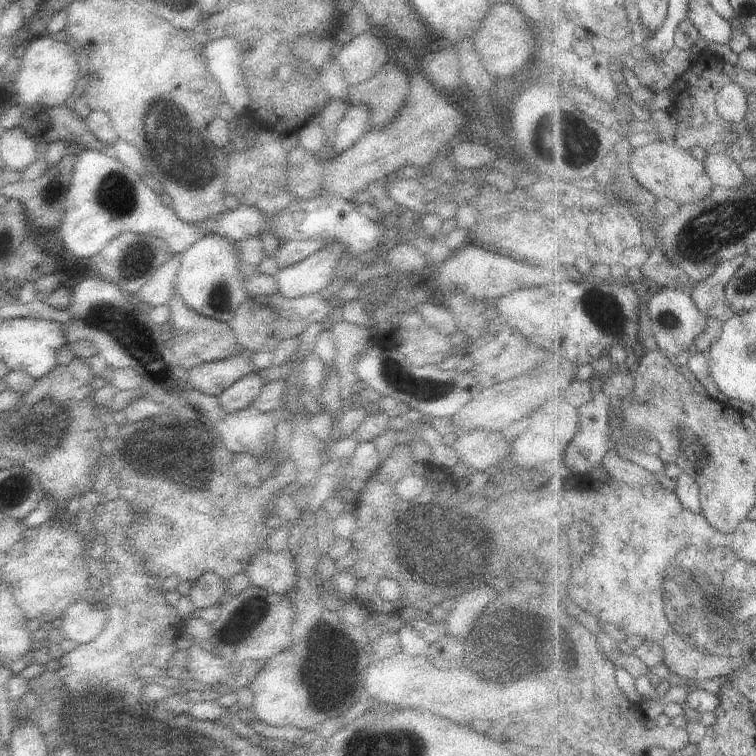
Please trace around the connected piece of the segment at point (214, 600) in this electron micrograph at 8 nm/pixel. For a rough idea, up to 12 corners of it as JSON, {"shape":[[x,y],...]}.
{"shape":[[211,571],[191,585],[188,596],[197,610],[220,605],[225,582]]}

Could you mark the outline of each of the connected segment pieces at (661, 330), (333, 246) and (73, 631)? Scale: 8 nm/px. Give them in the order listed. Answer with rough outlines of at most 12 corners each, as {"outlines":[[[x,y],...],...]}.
{"outlines":[[[690,286],[660,288],[646,306],[652,336],[673,359],[705,332]],[[329,238],[309,258],[279,270],[277,292],[294,299],[332,282],[345,244]],[[80,599],[58,623],[65,639],[87,643],[103,630],[108,607]]]}

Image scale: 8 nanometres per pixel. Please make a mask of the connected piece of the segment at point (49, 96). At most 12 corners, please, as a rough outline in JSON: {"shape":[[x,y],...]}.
{"shape":[[62,36],[25,43],[17,106],[66,104],[83,72]]}

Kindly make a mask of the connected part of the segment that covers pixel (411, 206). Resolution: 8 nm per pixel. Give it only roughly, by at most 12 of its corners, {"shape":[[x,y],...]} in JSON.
{"shape":[[390,173],[384,180],[395,206],[419,212],[426,188],[415,179]]}

